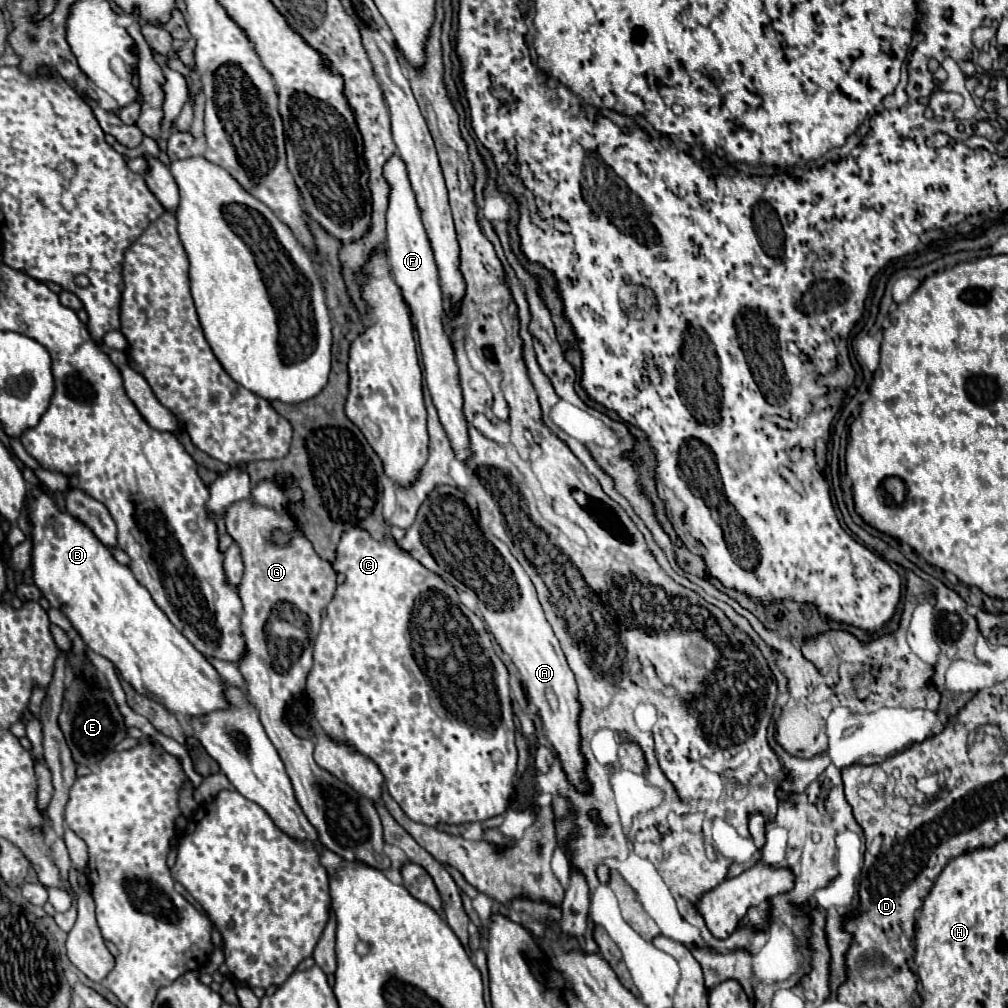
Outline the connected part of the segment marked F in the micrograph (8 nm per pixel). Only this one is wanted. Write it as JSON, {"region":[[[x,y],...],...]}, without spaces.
{"region":[[[393,153],[383,165],[383,179],[389,185],[389,207],[387,207],[387,247],[391,273],[401,287],[403,299],[415,317],[415,327],[419,331],[419,345],[423,353],[425,381],[433,397],[433,405],[441,417],[447,437],[455,449],[457,459],[469,457],[467,445],[467,423],[461,413],[463,395],[457,381],[457,365],[453,357],[451,343],[443,329],[443,297],[439,287],[437,265],[433,259],[433,249],[429,247],[429,237],[425,235],[425,225],[421,223],[421,207],[417,207],[417,197],[413,187],[409,187],[409,175],[405,171],[405,161]]]}

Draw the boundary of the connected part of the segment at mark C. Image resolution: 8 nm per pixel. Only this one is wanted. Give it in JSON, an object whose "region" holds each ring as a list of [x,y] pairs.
{"region":[[[363,529],[345,531],[335,553],[333,569],[345,573],[345,583],[341,583],[327,605],[327,617],[321,623],[319,637],[313,651],[313,669],[307,677],[307,695],[311,699],[313,717],[319,721],[325,733],[337,741],[345,741],[369,759],[373,759],[379,771],[385,777],[385,787],[399,807],[409,815],[409,819],[423,825],[437,823],[467,823],[467,821],[485,821],[493,815],[499,815],[507,809],[513,795],[513,775],[517,767],[517,749],[515,749],[515,727],[513,727],[513,709],[509,697],[509,673],[503,661],[495,655],[491,637],[485,631],[485,621],[469,611],[457,597],[453,585],[445,583],[439,575],[425,569],[409,553],[401,551],[395,543],[375,541]]]}

